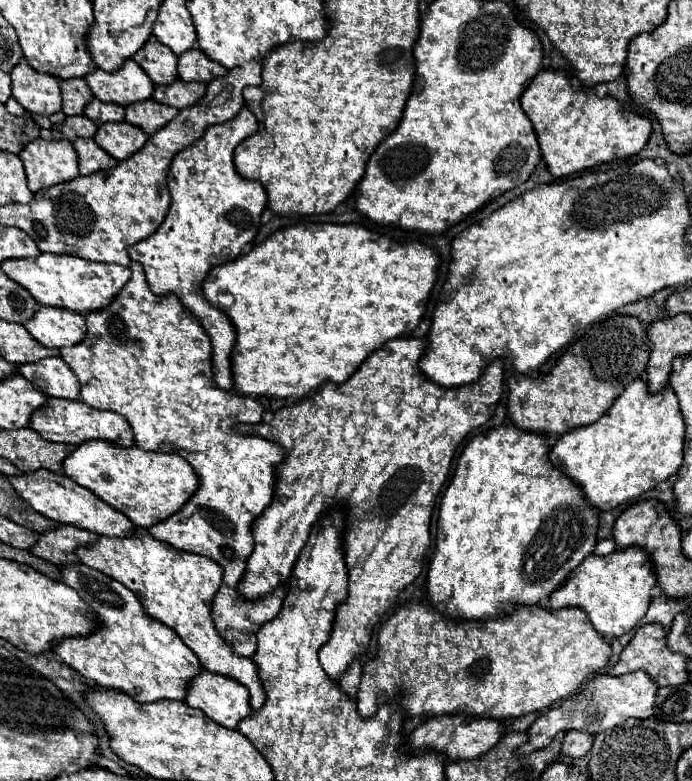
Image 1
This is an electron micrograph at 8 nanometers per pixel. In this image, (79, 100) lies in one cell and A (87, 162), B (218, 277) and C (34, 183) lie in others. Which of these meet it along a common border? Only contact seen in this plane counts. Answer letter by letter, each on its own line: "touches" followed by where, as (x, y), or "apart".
A: apart
B: apart
C: apart

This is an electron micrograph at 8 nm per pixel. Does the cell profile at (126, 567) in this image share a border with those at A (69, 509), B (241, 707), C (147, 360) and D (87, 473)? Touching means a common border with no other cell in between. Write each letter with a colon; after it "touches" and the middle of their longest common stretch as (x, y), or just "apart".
A: touches (116, 536)
B: touches (231, 677)
C: touches (214, 595)
D: touches (141, 526)

